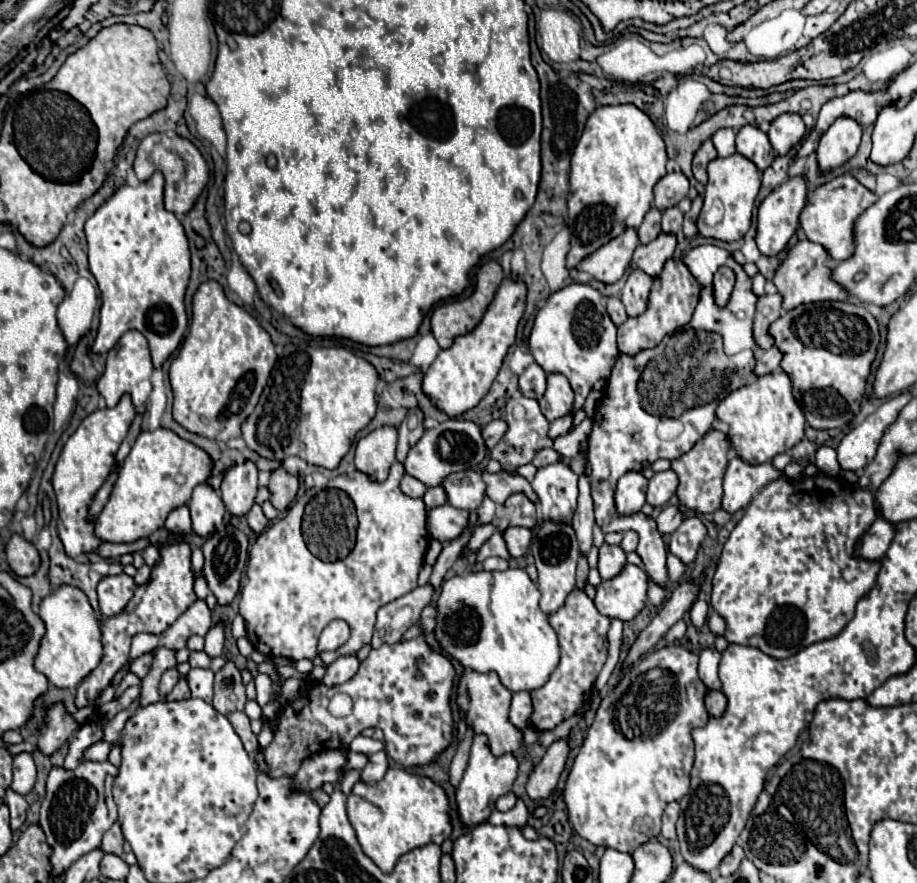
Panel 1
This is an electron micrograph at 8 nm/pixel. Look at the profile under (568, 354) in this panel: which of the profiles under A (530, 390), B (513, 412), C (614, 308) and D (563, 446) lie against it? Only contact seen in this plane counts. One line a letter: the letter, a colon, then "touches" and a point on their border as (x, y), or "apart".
A: touches (540, 366)
B: touches (547, 432)
C: touches (607, 312)
D: touches (563, 434)

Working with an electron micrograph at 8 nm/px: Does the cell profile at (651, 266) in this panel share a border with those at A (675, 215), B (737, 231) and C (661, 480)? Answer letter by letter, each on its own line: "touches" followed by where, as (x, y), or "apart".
A: touches (669, 232)
B: apart
C: apart

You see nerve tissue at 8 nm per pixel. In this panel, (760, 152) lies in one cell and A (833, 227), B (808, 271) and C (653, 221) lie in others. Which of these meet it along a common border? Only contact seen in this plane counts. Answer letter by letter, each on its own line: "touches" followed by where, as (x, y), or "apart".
A: apart
B: apart
C: apart

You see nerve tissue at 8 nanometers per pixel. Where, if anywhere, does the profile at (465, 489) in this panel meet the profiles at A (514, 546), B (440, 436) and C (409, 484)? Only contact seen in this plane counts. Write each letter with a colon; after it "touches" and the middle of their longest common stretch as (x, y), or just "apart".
A: apart
B: touches (460, 471)
C: apart

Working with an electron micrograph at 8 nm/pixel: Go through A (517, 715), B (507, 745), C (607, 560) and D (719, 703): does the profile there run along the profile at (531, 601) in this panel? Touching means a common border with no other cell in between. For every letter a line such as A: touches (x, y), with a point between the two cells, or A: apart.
A: touches (521, 690)
B: touches (496, 674)
C: apart
D: apart

